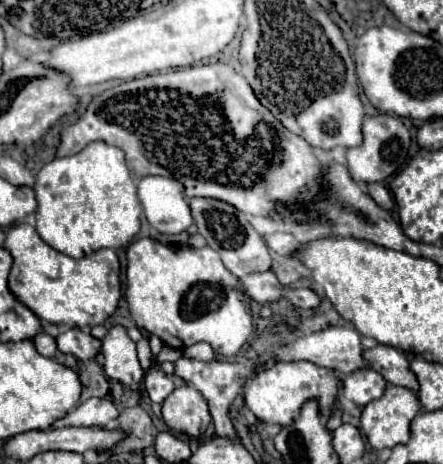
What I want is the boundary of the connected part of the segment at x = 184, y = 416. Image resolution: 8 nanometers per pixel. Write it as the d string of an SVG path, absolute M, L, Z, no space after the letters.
M192 386L176 388L162 404L162 418L174 432L200 436L212 422L206 398Z

